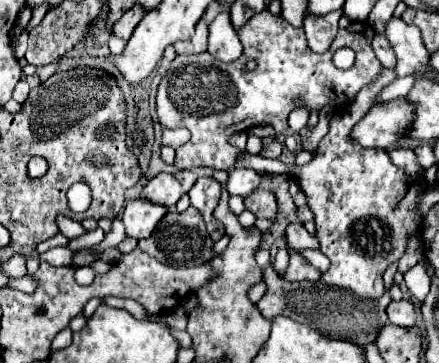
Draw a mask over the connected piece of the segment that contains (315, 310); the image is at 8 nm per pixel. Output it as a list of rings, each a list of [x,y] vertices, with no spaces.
[[[272,263],[264,269],[262,279],[268,289],[266,289],[266,295],[256,303],[256,307],[260,309],[262,317],[266,317],[268,321],[272,321],[272,317],[284,315],[294,321],[312,325],[312,329],[324,333],[326,337],[356,341],[356,345],[360,347],[364,347],[366,343],[374,343],[376,333],[382,329],[382,325],[388,323],[388,317],[386,317],[386,305],[390,303],[388,291],[384,297],[372,301],[372,299],[362,299],[348,289],[324,285],[324,281],[290,283],[290,281],[284,281],[280,275],[276,275],[276,271],[272,269]]]

